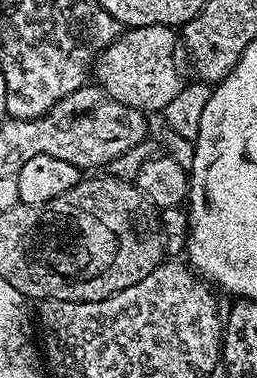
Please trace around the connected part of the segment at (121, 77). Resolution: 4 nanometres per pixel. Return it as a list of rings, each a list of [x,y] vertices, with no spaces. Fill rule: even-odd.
[[[137,25],[121,32],[101,51],[94,66],[94,81],[110,99],[140,109],[146,115],[159,114],[182,88],[176,66],[178,33],[170,25]]]

